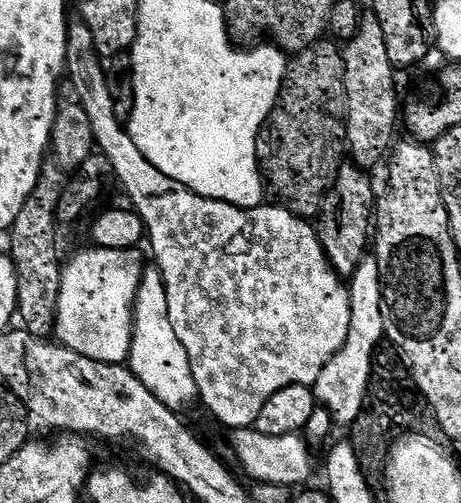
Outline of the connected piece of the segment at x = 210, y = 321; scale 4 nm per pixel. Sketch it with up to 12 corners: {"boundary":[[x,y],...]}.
{"boundary":[[88,25],[68,82],[148,232],[198,399],[229,429],[310,387],[350,288],[317,230],[164,177]]}

